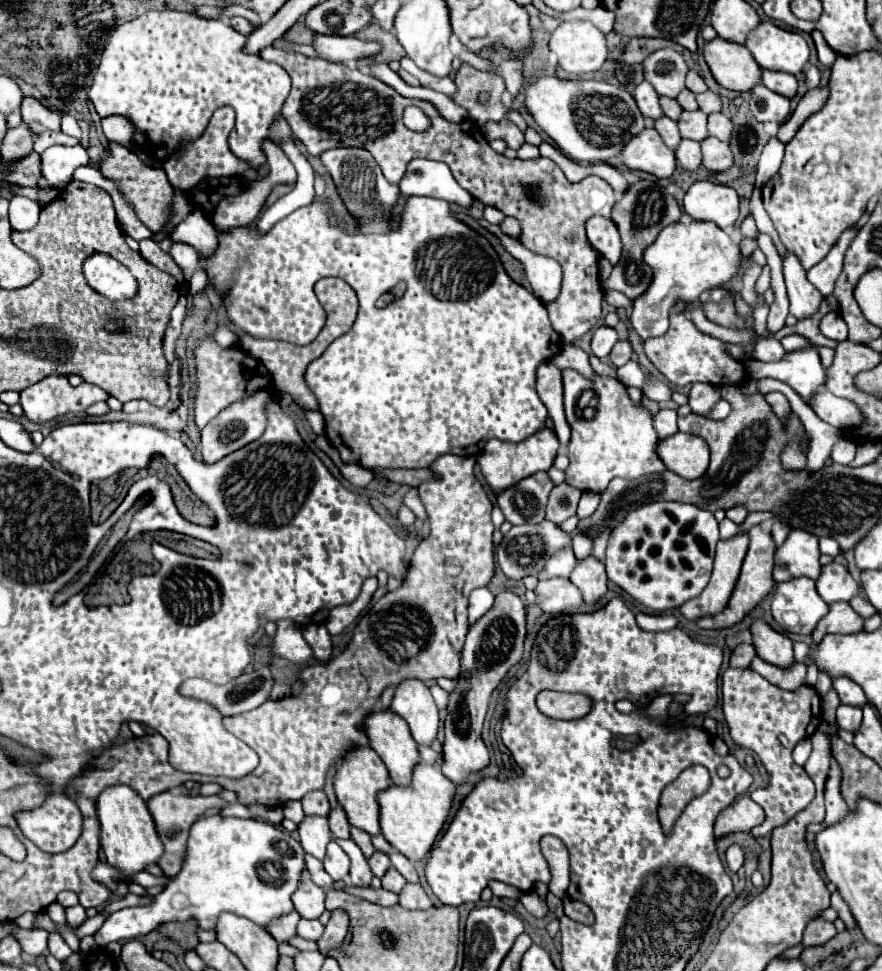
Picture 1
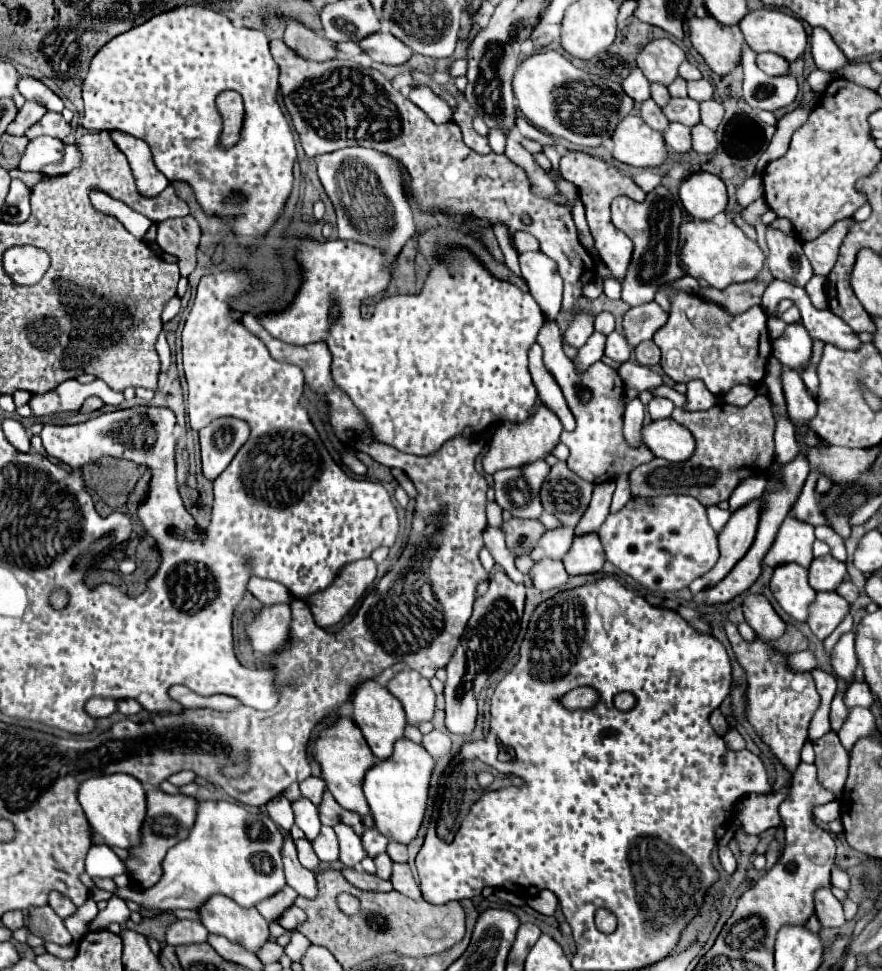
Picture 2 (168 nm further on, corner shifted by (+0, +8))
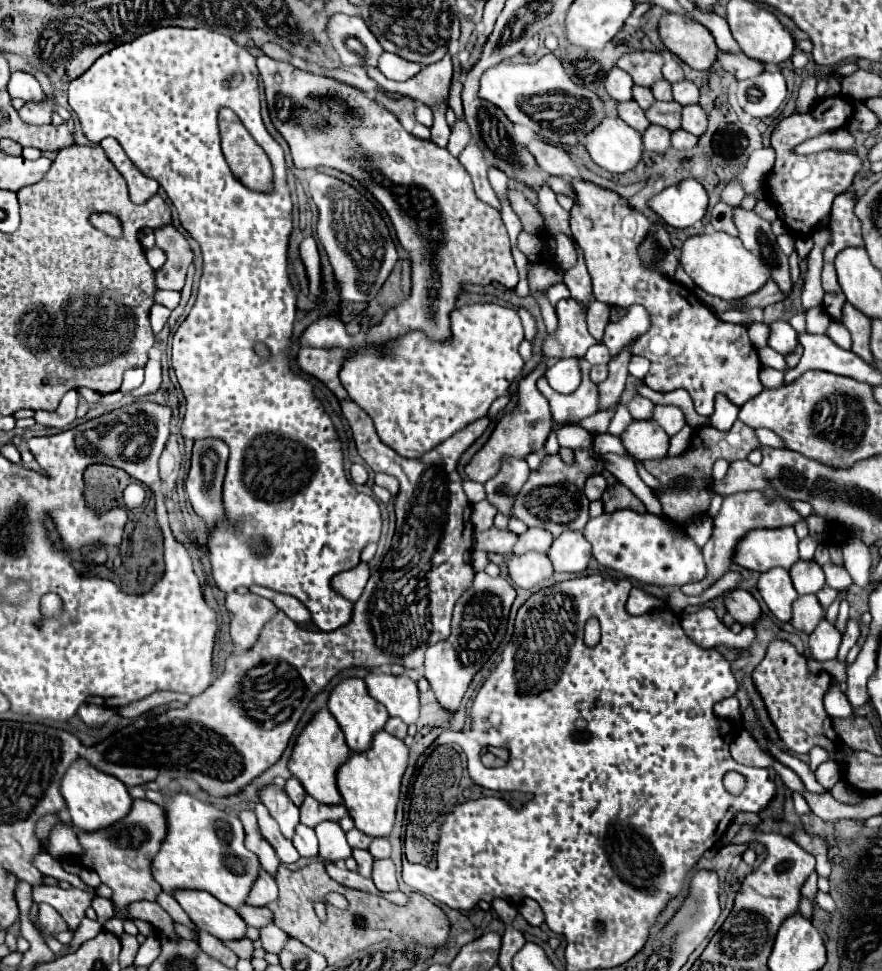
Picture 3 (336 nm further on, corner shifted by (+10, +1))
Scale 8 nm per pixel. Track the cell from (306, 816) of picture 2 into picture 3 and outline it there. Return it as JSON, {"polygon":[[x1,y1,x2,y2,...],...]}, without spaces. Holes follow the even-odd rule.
{"polygon":[[275,785,265,787,261,791,261,801,267,805,271,817,279,823,281,833,287,839,293,839,295,829,299,825,299,807,295,807,293,801,287,797,287,793]]}

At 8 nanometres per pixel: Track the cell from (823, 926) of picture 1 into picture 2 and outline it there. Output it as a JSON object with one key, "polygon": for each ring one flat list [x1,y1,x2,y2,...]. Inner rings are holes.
{"polygon":[[821,888,815,894,815,910,825,928,837,928,845,922,841,902,831,894,831,888]]}

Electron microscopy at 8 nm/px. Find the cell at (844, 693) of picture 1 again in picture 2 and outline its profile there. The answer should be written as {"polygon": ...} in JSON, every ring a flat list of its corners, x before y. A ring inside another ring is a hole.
{"polygon":[[845,632,833,652,831,652,831,664,833,670,839,678,843,680,851,680,853,672,855,672,855,664,857,664,857,656,855,656,855,632]]}

